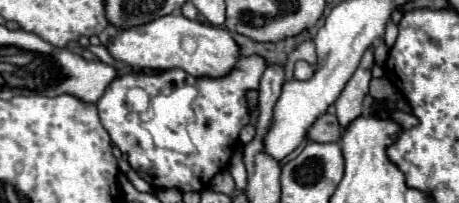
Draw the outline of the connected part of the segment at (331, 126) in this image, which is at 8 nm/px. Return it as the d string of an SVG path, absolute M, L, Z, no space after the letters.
M322 114L308 130L308 140L312 142L338 142L342 138L342 128L334 114Z

